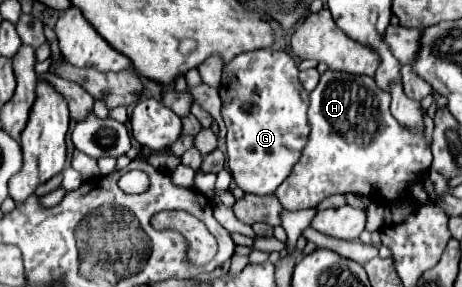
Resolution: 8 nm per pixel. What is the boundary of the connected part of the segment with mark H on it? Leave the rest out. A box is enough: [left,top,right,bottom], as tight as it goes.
[274,71,432,209]

